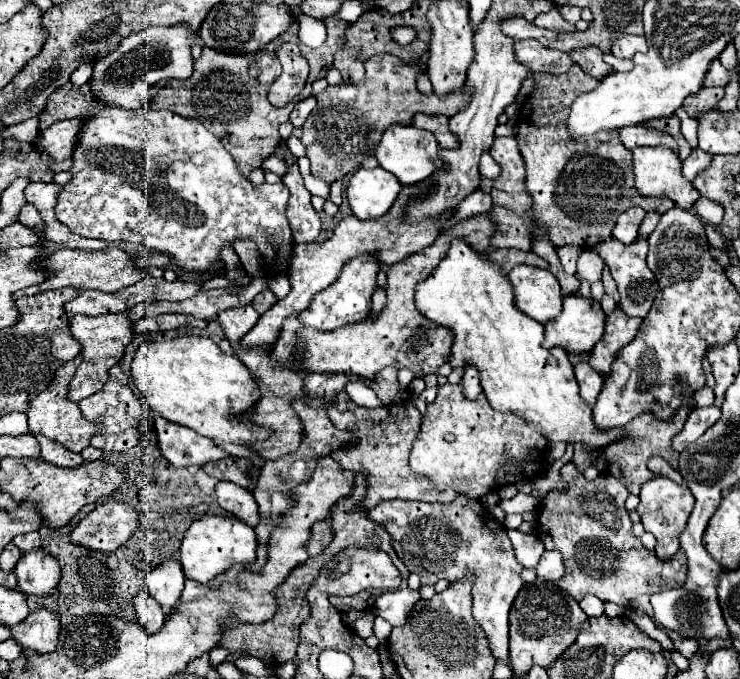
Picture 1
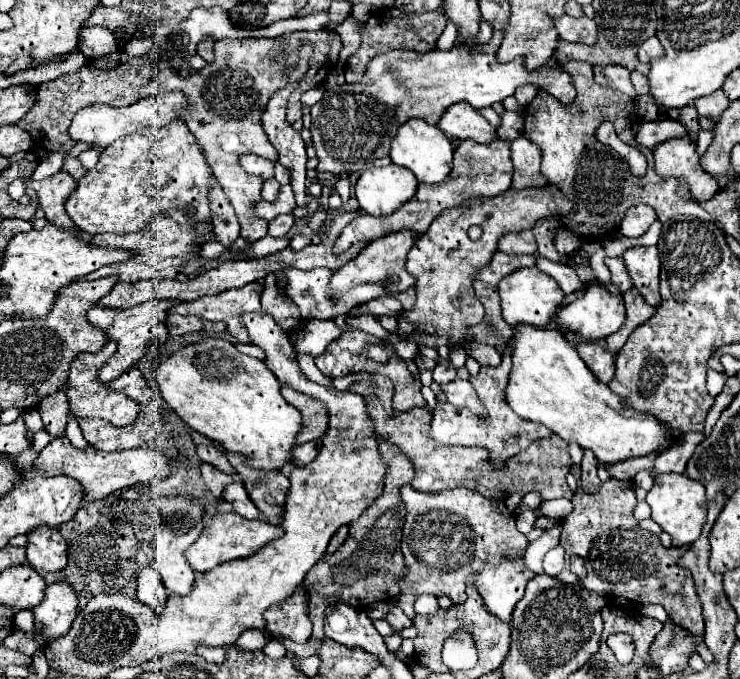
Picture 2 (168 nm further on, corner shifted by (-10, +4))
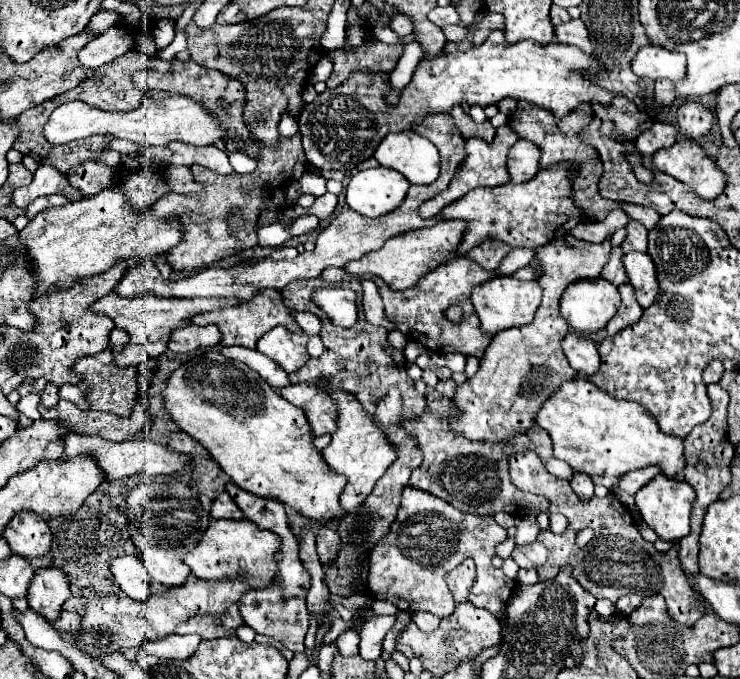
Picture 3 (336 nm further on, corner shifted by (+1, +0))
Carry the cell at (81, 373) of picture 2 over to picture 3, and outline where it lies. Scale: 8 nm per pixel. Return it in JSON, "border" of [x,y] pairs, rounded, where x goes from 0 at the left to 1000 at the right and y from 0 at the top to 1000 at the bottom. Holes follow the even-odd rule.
{"border":[[[154,483],[151,492],[149,492],[149,507],[141,518],[108,527],[97,539],[97,551],[111,557],[111,566],[116,571],[116,592],[122,595],[122,604],[151,607],[162,616],[170,616],[170,613],[178,610],[178,595],[181,595],[181,586],[186,580],[186,542],[181,542],[181,539],[178,542],[151,539],[157,518],[162,518],[162,513],[168,513],[170,504],[173,504],[173,498],[159,483]]]}

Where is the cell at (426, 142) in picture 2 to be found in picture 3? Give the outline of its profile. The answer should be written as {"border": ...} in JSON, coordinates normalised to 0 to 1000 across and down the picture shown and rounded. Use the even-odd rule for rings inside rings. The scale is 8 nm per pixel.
{"border":[[[551,194],[524,197],[505,224],[519,244],[541,253],[554,271],[584,271],[595,256],[595,227],[578,203]]]}

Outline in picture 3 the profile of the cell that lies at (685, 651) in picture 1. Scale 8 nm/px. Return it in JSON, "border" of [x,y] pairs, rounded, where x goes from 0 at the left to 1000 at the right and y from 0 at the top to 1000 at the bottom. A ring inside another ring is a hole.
{"border":[[[695,666],[689,672],[689,704],[705,725],[738,730],[743,739],[743,751],[757,754],[768,763],[768,781],[759,789],[751,789],[746,784],[727,786],[727,798],[732,798],[743,810],[741,831],[735,831],[735,837],[730,837],[727,842],[732,857],[749,851],[762,834],[770,831],[776,851],[805,881],[822,881],[832,887],[835,881],[849,875],[862,875],[865,881],[895,875],[900,881],[905,910],[916,919],[935,922],[949,907],[949,901],[943,898],[941,875],[935,872],[935,863],[930,860],[930,851],[924,848],[916,828],[916,801],[908,801],[900,816],[892,816],[884,801],[868,795],[854,763],[849,760],[849,766],[843,766],[846,751],[832,728],[824,725],[816,733],[800,730],[797,739],[786,739],[773,725],[768,707],[757,707],[741,695],[724,666]],[[786,778],[803,781],[803,792],[789,807],[778,804],[776,798],[776,784],[784,784]]]}

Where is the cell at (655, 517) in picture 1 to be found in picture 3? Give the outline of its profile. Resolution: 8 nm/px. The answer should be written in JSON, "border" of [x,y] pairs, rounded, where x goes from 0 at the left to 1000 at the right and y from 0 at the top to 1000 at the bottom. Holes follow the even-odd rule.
{"border":[[[889,698],[865,725],[859,725],[859,745],[870,769],[900,798],[916,798],[932,786],[932,751],[941,736],[941,725],[924,710]]]}

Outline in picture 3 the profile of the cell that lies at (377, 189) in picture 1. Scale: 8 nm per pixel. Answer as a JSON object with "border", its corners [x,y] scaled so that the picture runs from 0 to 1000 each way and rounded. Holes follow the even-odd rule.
{"border":[[[500,247],[484,253],[468,277],[468,300],[497,321],[516,318],[541,303],[554,268],[535,250]]]}

